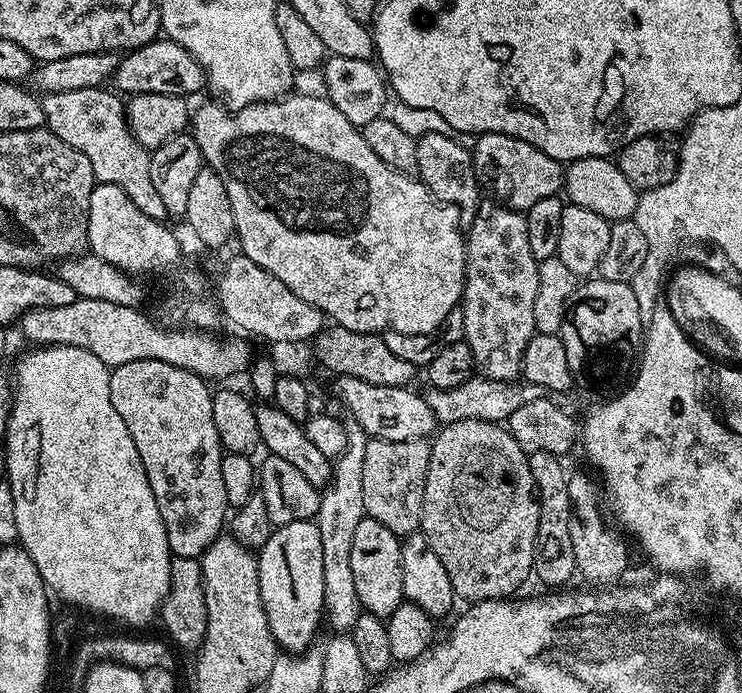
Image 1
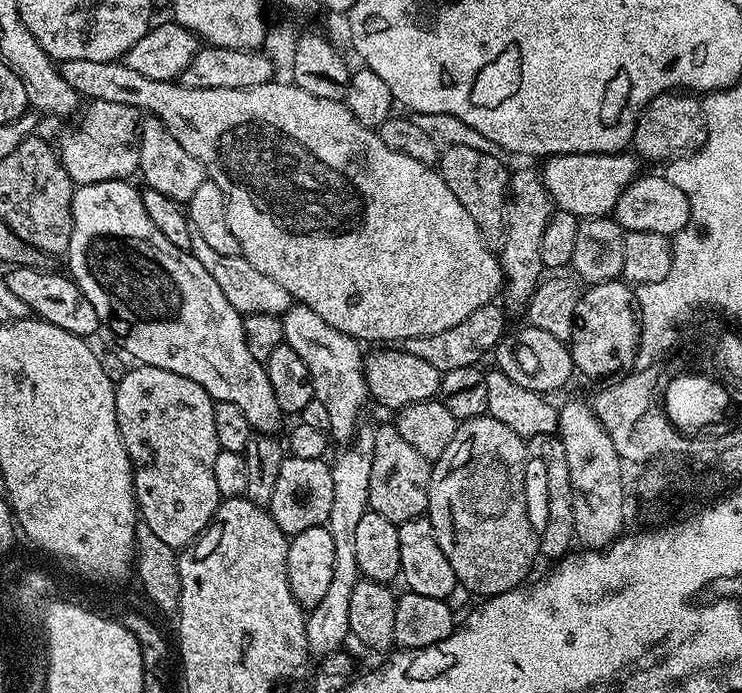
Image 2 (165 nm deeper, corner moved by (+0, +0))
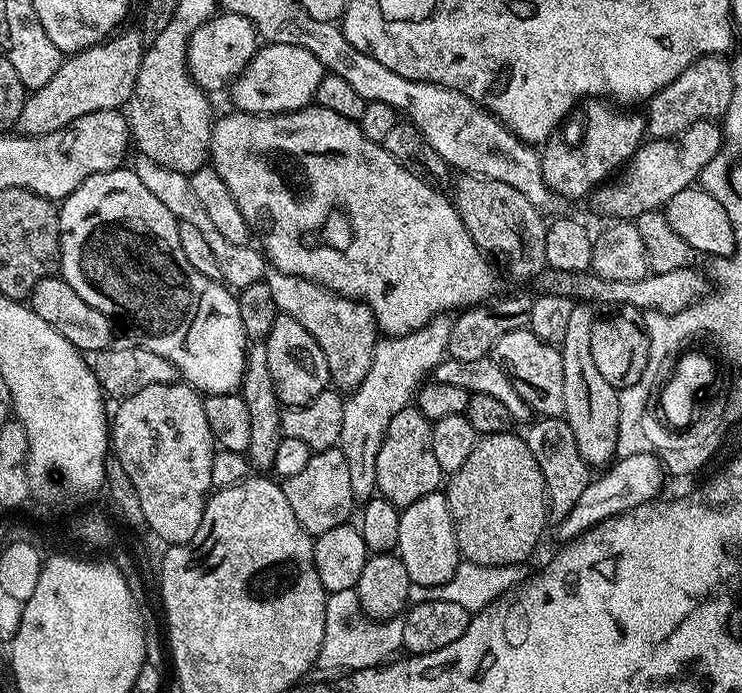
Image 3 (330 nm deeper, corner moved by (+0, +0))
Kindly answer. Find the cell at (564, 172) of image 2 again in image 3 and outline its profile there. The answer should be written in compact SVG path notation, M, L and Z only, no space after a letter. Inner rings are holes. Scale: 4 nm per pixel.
M716 120L694 122L690 130L671 140L649 139L628 161L622 172L624 177L617 184L597 187L594 193L597 210L604 216L612 216L608 218L613 221L632 222L644 212L663 209L678 190L686 190L699 181L702 170L715 156L721 155L725 144L721 125Z

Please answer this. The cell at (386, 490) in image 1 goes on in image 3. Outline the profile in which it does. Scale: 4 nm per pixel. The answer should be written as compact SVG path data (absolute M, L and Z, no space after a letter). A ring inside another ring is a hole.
M409 406L394 414L394 418L390 418L390 426L386 426L386 438L382 442L382 450L378 450L376 491L395 508L408 508L418 502L418 498L426 498L426 494L441 487L442 473L438 457L434 454L432 425L433 421L427 420L419 408Z

